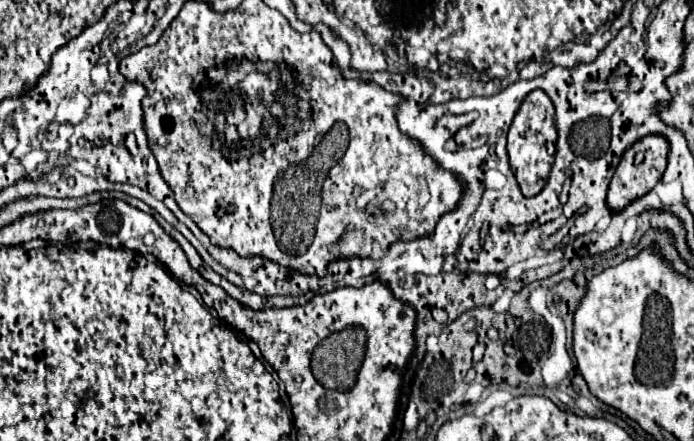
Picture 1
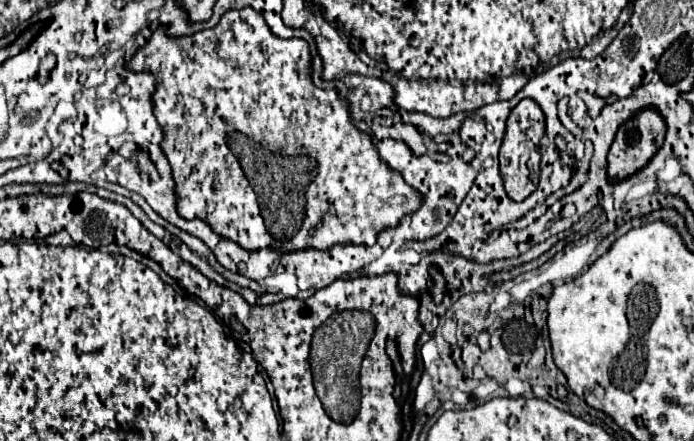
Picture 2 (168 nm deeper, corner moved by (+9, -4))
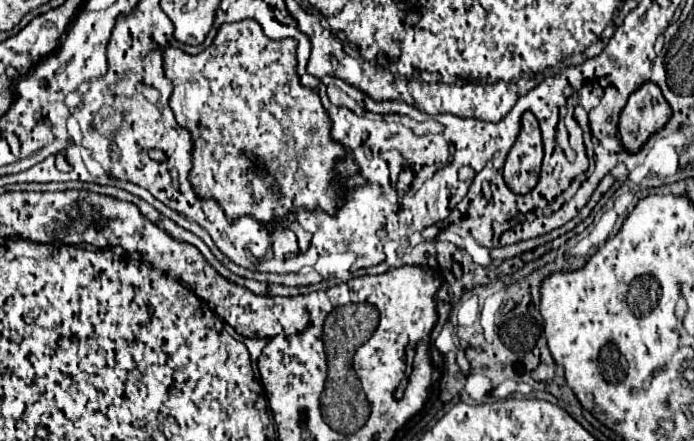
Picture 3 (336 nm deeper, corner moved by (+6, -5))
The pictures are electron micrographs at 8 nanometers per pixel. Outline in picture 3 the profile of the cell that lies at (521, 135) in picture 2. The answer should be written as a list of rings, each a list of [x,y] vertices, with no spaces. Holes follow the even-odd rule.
[[[524,112],[520,134],[504,164],[504,182],[514,194],[528,194],[538,184],[542,164],[542,136],[532,112]]]

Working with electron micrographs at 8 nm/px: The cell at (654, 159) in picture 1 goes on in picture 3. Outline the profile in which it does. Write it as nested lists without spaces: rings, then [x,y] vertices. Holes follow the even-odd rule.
[[[652,82],[640,86],[620,114],[618,132],[626,152],[636,154],[654,132],[660,132],[670,120],[670,104],[664,100],[660,88]]]

